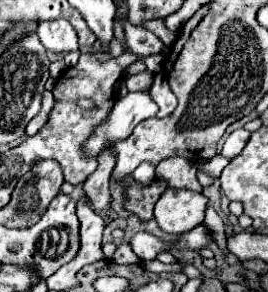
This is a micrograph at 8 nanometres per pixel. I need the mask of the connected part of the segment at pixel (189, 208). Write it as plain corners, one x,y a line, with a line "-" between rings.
166,189
156,203
154,217
164,233
182,235
204,221
208,199
186,189

